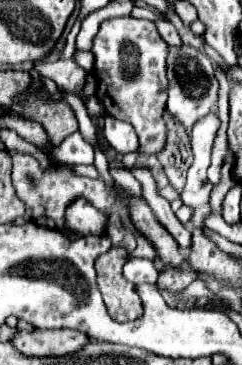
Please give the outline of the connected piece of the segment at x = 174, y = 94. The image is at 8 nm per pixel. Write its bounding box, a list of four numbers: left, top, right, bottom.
[168,44,218,132]

